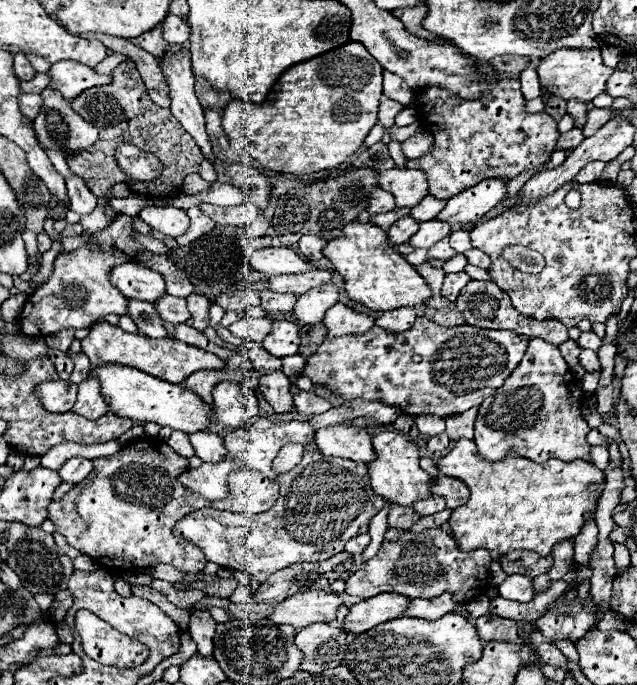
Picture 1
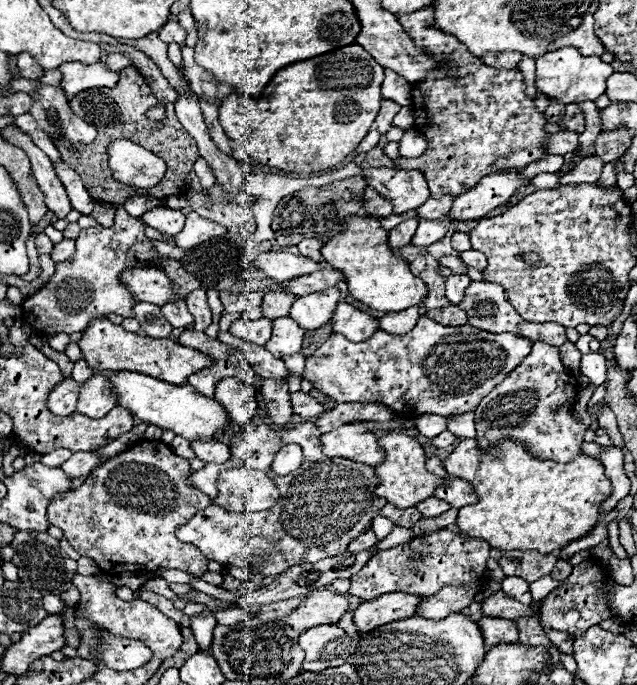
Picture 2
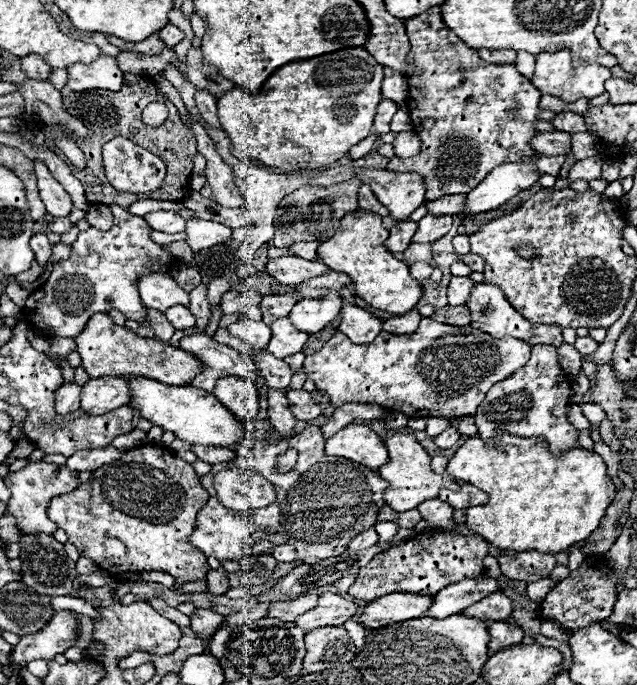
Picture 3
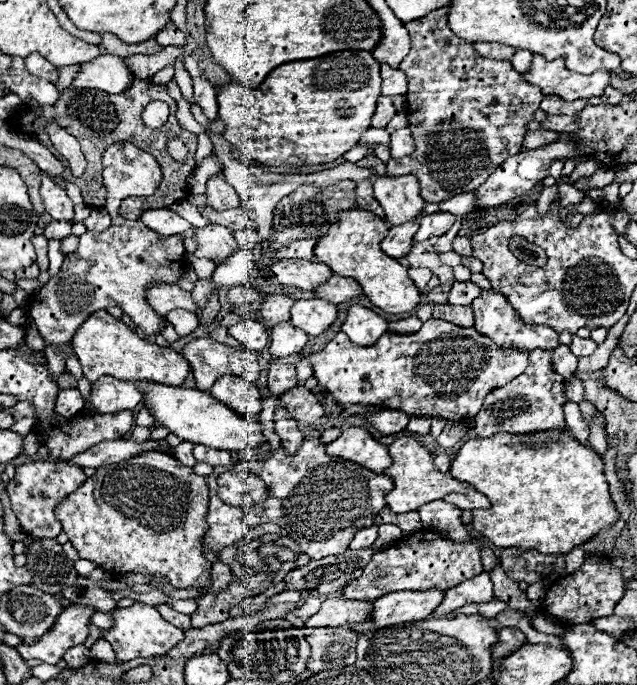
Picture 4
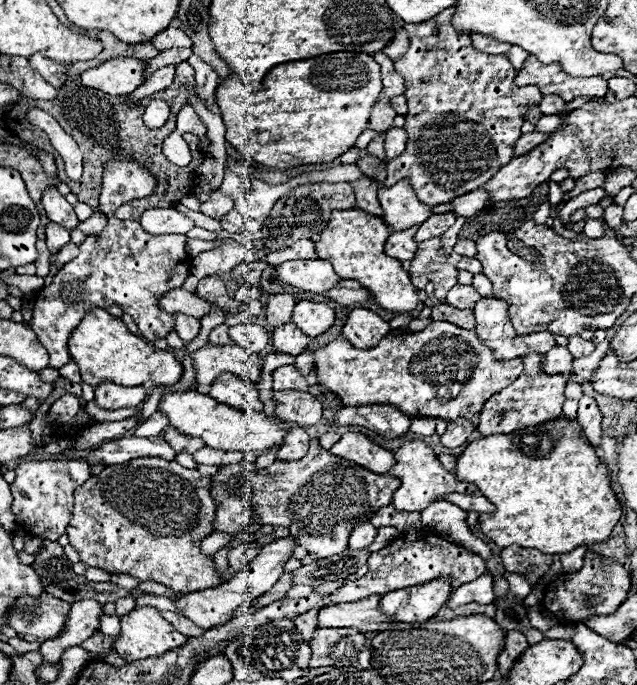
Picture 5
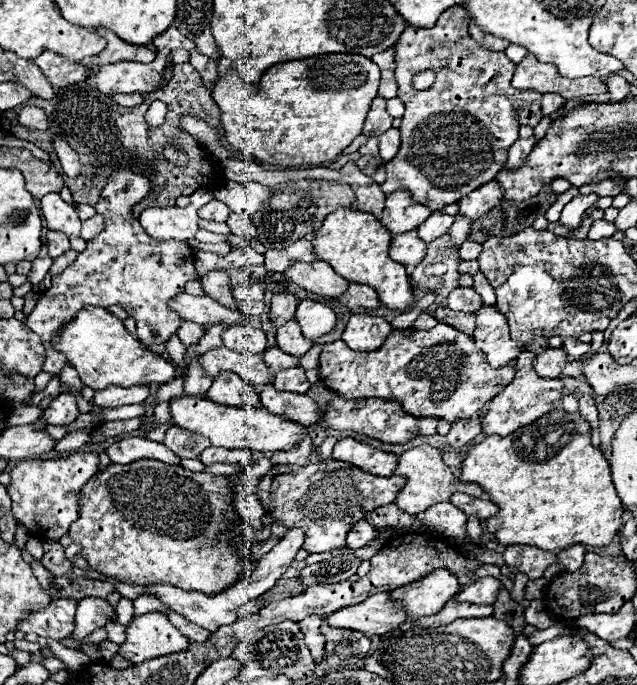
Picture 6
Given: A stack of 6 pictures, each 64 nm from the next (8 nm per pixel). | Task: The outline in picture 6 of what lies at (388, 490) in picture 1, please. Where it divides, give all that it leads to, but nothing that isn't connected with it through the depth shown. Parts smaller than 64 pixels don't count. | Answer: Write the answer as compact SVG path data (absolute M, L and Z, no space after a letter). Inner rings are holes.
M422 444L418 448L412 448L412 450L406 450L400 460L398 460L398 470L396 474L398 476L406 476L408 482L404 486L404 490L400 490L398 498L396 498L396 504L412 514L412 516L420 516L424 514L430 506L434 506L436 502L448 502L452 498L452 494L456 492L462 492L462 494L468 494L472 498L480 498L482 496L482 488L478 484L468 484L468 482L462 482L460 478L456 478L452 474L452 470L444 464L442 460L442 452L438 452L436 448L428 446L428 444Z

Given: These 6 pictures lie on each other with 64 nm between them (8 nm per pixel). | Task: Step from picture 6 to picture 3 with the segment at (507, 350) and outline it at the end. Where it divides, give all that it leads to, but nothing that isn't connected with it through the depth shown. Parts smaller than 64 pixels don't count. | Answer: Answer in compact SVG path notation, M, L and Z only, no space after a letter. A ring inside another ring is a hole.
M476 284L474 292L466 304L472 314L472 326L478 330L484 330L486 334L492 334L494 338L504 338L504 336L514 336L530 346L536 344L548 344L548 346L560 346L562 340L562 330L558 326L548 326L548 324L532 324L526 318L522 318L506 300L504 292L498 286L492 284Z

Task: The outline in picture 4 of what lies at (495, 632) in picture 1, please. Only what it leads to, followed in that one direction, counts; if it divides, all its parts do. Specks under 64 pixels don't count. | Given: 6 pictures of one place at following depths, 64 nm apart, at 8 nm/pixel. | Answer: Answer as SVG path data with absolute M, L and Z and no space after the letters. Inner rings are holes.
M500 628L498 630L498 642L494 646L494 662L504 660L506 656L510 656L512 652L520 650L526 644L526 636L516 630L516 628Z

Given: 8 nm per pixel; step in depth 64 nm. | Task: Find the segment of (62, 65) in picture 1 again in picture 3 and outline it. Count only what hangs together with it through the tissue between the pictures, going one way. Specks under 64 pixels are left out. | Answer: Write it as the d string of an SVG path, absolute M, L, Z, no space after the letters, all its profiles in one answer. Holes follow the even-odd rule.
M100 54L100 58L92 64L76 64L68 66L70 80L66 88L70 92L90 90L90 88L102 88L102 90L120 90L124 84L124 72L118 68L116 58Z

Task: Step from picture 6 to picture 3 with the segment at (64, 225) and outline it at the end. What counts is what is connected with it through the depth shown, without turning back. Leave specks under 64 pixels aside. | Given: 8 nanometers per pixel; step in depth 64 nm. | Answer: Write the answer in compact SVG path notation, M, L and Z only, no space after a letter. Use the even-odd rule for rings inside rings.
M34 160L34 166L36 166L34 170L38 176L38 192L40 192L42 202L46 204L48 214L52 214L54 218L68 218L72 210L72 200L68 198L66 190L62 188L60 182L56 182L50 176L48 168L42 162Z

